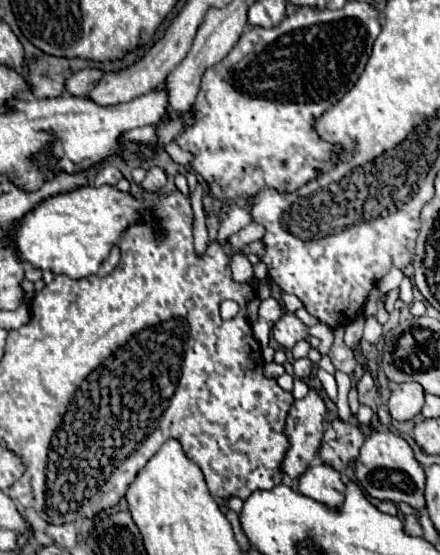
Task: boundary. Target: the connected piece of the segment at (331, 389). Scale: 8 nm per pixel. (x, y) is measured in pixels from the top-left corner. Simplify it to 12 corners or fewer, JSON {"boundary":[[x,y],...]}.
{"boundary":[[322,368],[317,377],[329,398],[336,403],[338,388],[333,375]]}

